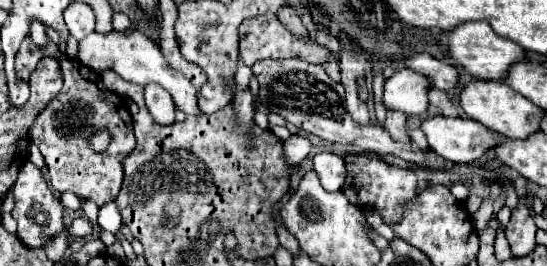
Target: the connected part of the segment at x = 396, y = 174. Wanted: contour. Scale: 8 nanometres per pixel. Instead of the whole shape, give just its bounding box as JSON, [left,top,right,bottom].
[345,156,417,224]

